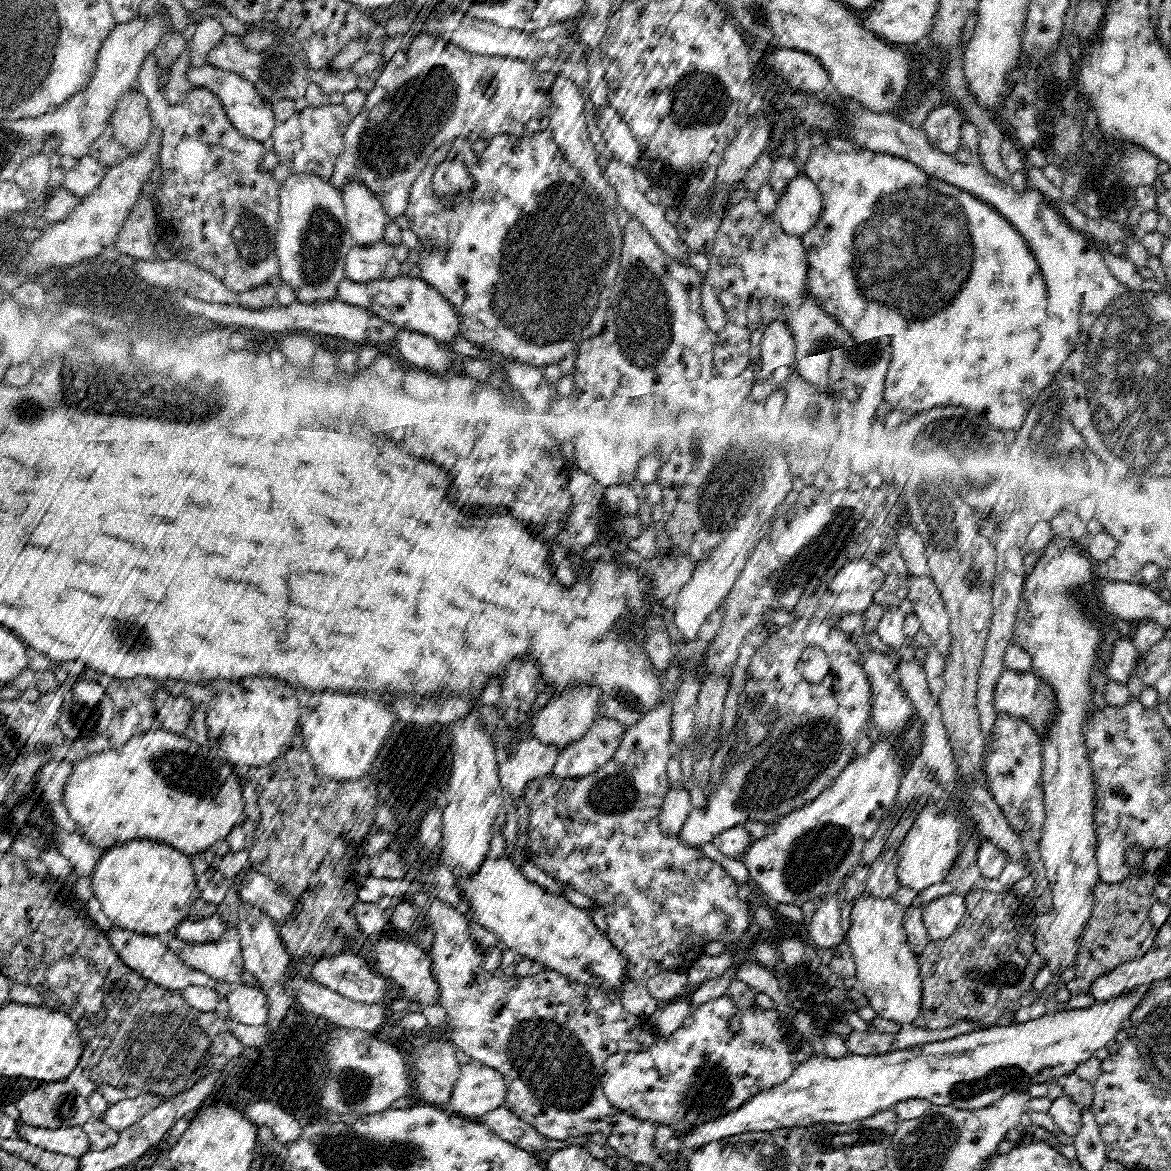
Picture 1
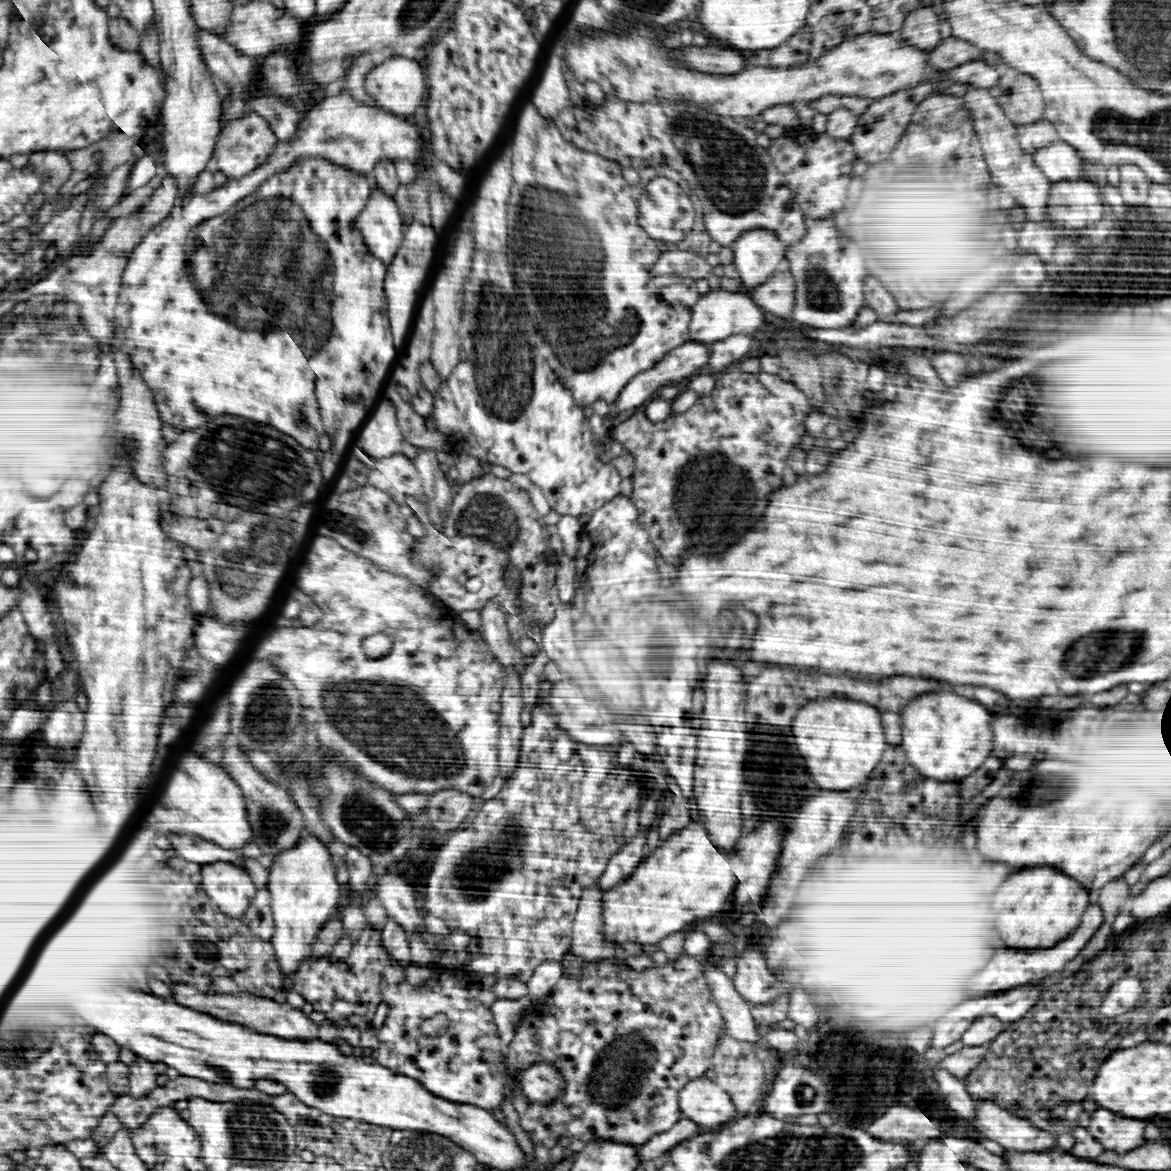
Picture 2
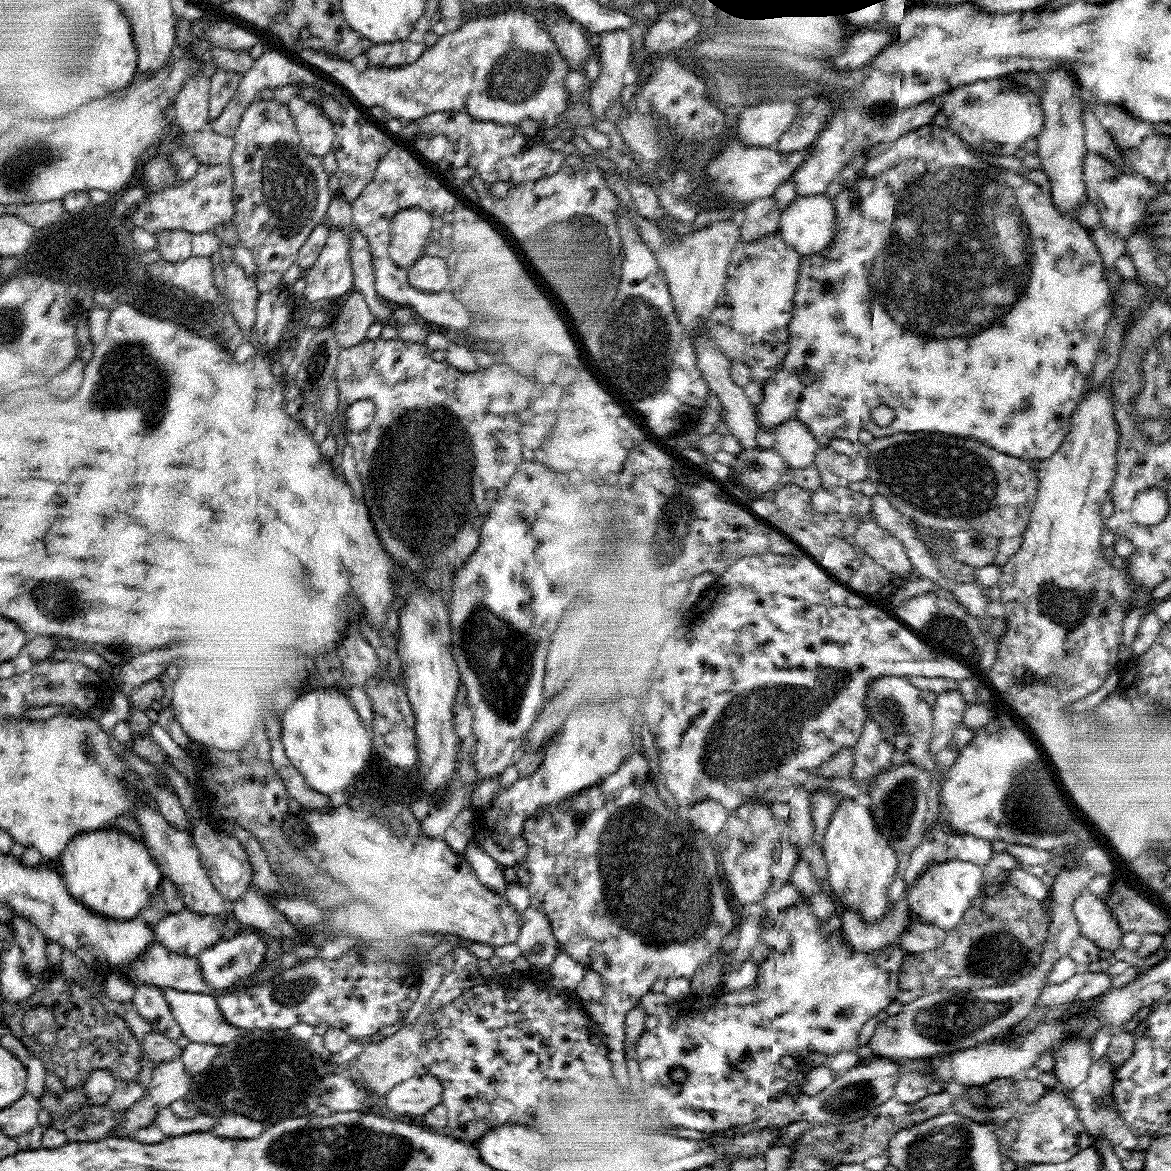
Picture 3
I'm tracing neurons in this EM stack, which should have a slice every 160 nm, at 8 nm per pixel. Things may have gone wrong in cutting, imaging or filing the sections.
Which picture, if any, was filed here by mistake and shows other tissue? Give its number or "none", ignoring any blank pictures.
none

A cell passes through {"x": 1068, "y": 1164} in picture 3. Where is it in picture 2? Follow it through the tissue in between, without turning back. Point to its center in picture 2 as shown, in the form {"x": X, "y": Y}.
{"x": 120, "y": 1153}

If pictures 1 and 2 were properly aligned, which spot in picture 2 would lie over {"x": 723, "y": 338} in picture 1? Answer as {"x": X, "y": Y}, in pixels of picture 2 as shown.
{"x": 431, "y": 381}

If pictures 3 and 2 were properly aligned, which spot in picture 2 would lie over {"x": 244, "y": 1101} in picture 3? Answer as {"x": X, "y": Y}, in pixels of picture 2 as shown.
{"x": 875, "y": 1098}

